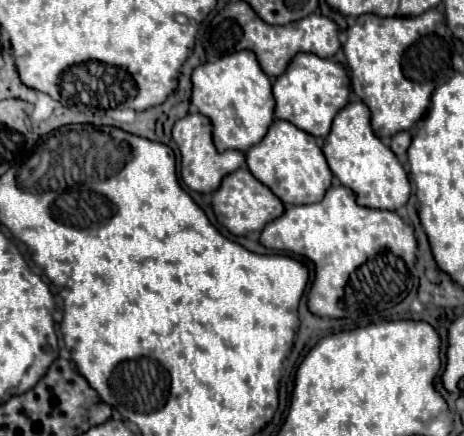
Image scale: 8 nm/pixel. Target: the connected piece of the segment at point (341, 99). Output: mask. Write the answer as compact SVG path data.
M300 52L292 58L286 72L274 80L272 96L276 102L274 106L276 118L286 120L316 138L324 138L330 132L330 122L334 120L336 112L348 104L350 78L346 68L340 66L338 62L318 58L316 54Z

